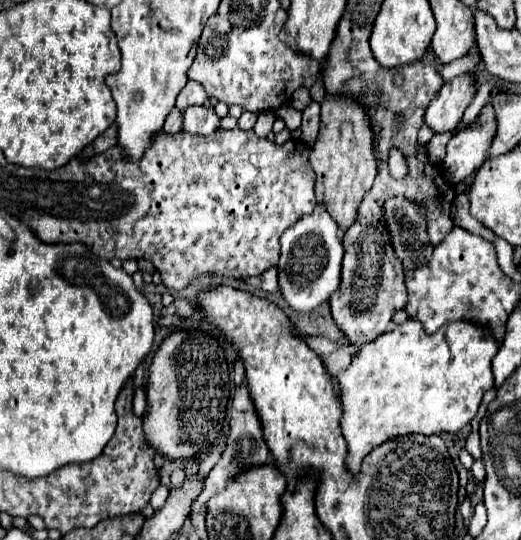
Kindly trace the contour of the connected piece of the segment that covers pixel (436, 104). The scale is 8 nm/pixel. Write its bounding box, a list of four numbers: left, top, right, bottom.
[424,72,476,134]

